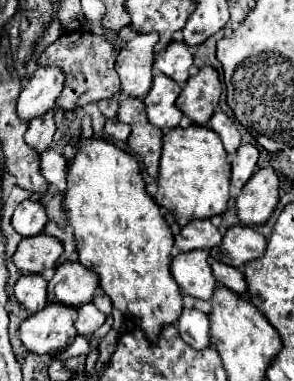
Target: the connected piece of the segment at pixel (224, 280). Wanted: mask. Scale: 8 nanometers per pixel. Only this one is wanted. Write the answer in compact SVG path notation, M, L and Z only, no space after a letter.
M215 261L211 265L211 269L213 269L213 275L215 275L219 285L227 287L229 291L233 291L237 295L247 295L249 287L247 287L247 281L245 281L245 275L243 275L241 269L229 267L229 265L221 265L219 261Z

